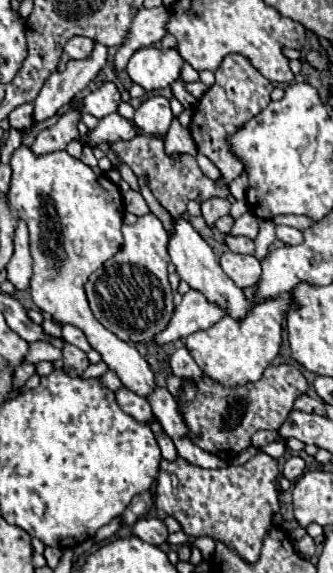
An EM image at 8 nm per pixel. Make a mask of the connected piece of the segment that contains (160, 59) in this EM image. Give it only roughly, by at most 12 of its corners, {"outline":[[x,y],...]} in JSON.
{"outline":[[144,47],[126,73],[146,91],[172,85],[184,59],[174,49]]}

